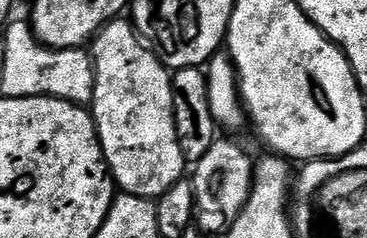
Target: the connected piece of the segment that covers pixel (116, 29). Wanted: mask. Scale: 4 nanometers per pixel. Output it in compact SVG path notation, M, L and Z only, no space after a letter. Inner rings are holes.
M124 17L105 23L96 32L90 43L90 54L96 64L94 97L90 110L96 121L96 132L104 150L104 160L108 162L108 174L123 194L159 200L175 183L185 178L184 167L186 168L182 145L178 145L172 75L169 68L161 63L156 52L140 38L135 26Z

